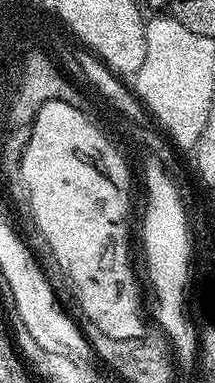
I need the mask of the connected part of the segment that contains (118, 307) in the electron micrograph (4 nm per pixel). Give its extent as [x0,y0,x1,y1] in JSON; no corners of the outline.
[18,99,146,339]

